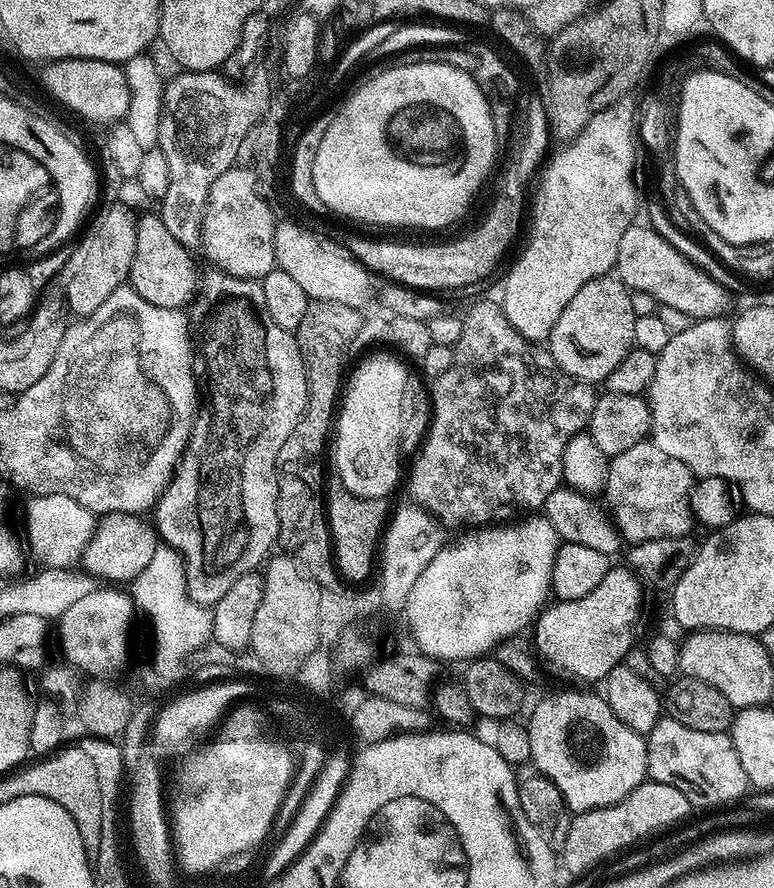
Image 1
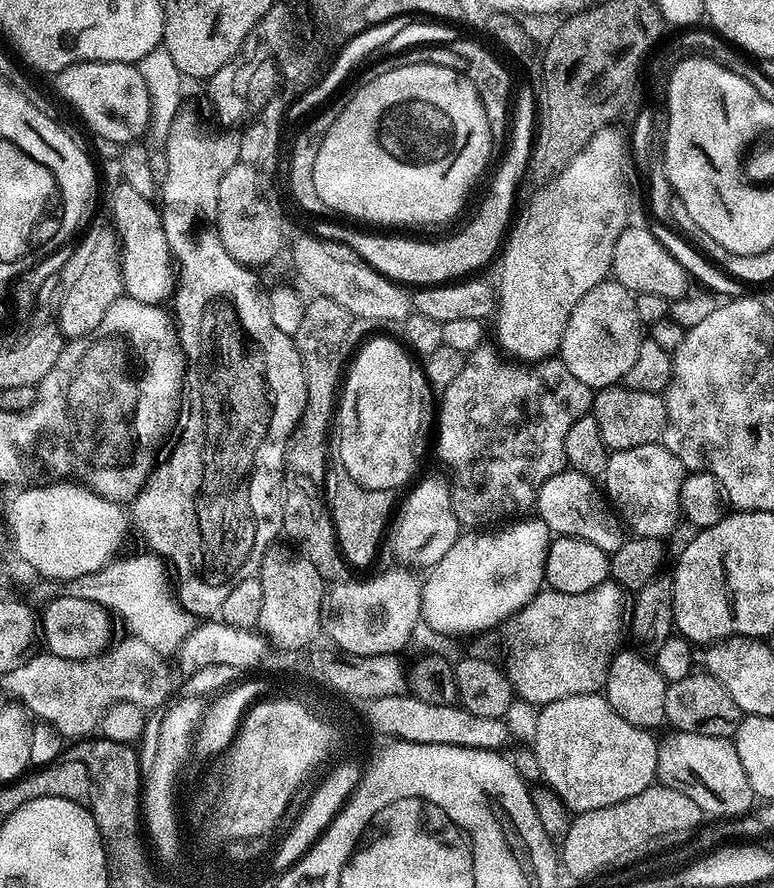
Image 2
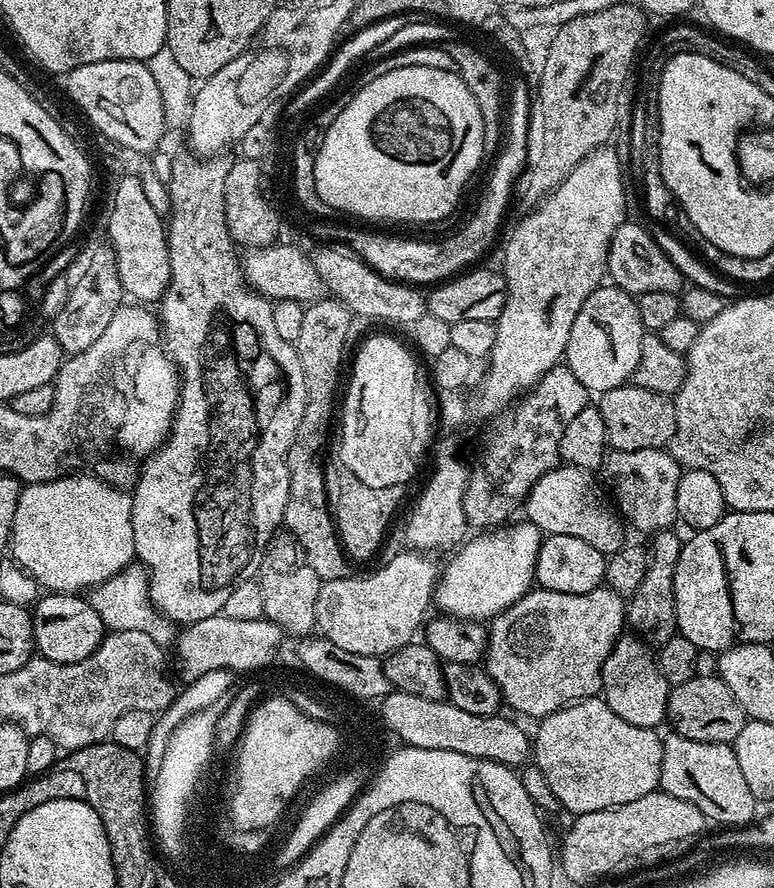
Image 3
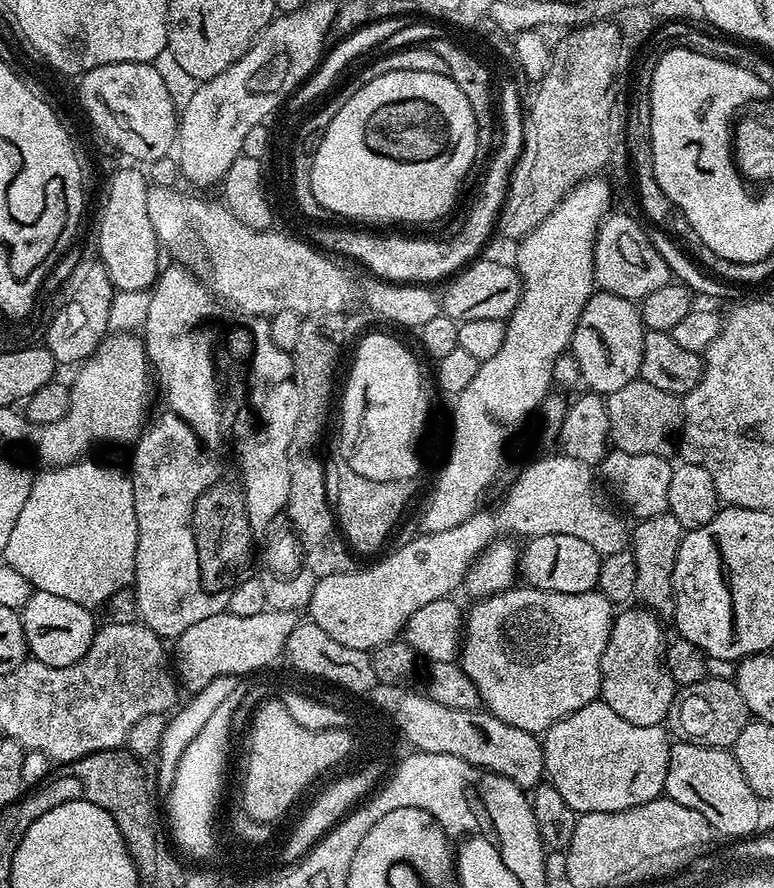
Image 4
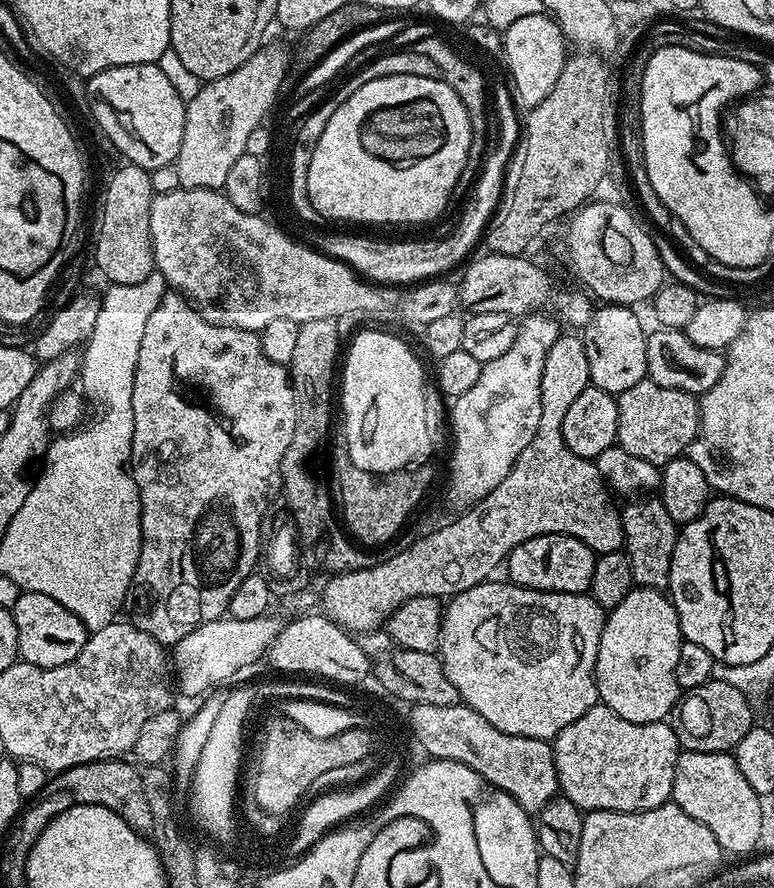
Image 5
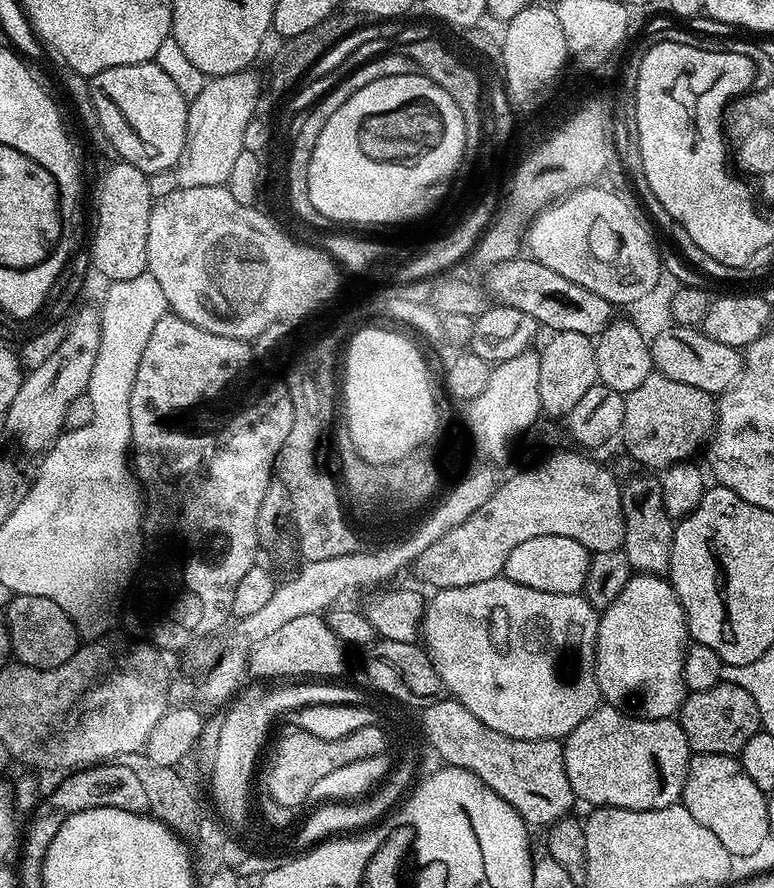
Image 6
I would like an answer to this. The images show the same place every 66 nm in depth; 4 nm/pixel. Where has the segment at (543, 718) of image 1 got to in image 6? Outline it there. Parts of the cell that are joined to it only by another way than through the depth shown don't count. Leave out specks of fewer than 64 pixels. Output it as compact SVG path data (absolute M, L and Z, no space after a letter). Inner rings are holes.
M601 703L599 708L578 726L569 736L563 737L566 778L570 778L572 793L577 801L585 800L588 806L601 808L625 808L626 810L662 810L677 803L684 795L684 783L688 773L690 749L686 734L675 719L646 720L643 716L629 714L611 704Z

